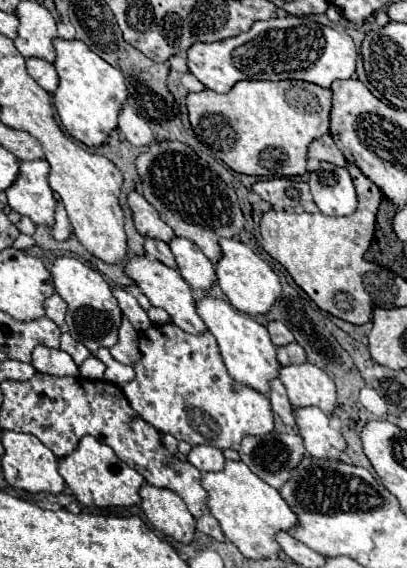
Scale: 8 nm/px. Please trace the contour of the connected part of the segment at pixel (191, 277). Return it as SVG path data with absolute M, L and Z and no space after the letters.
M175 236L171 242L171 252L175 256L179 274L183 276L183 280L199 292L205 292L211 288L211 284L215 282L215 268L213 262L187 238L179 238Z

